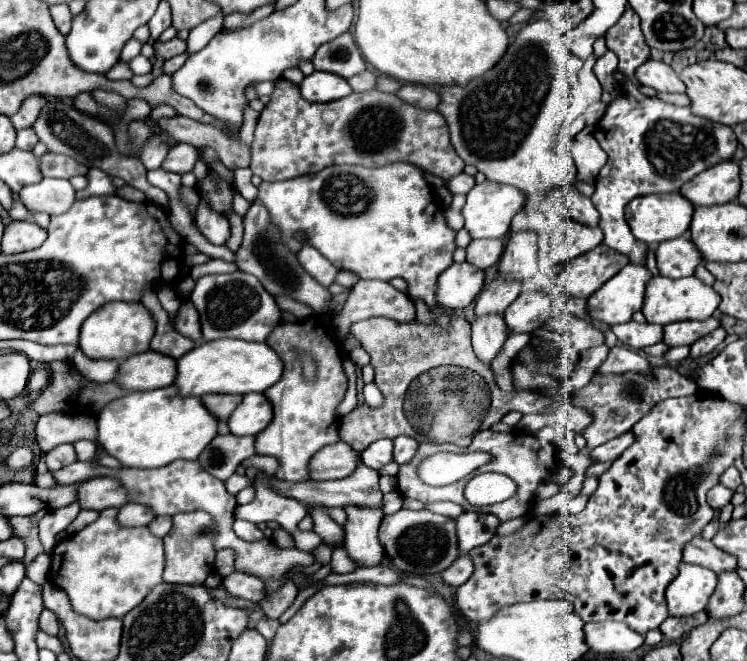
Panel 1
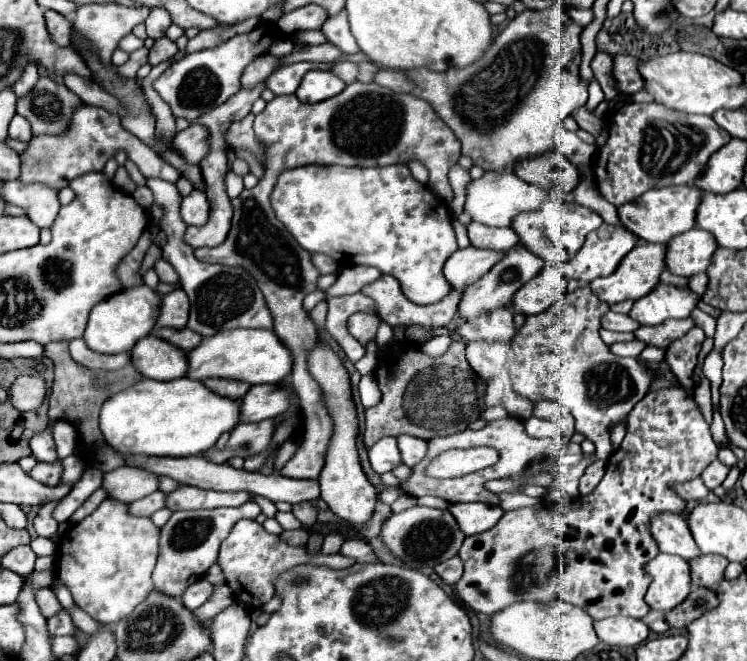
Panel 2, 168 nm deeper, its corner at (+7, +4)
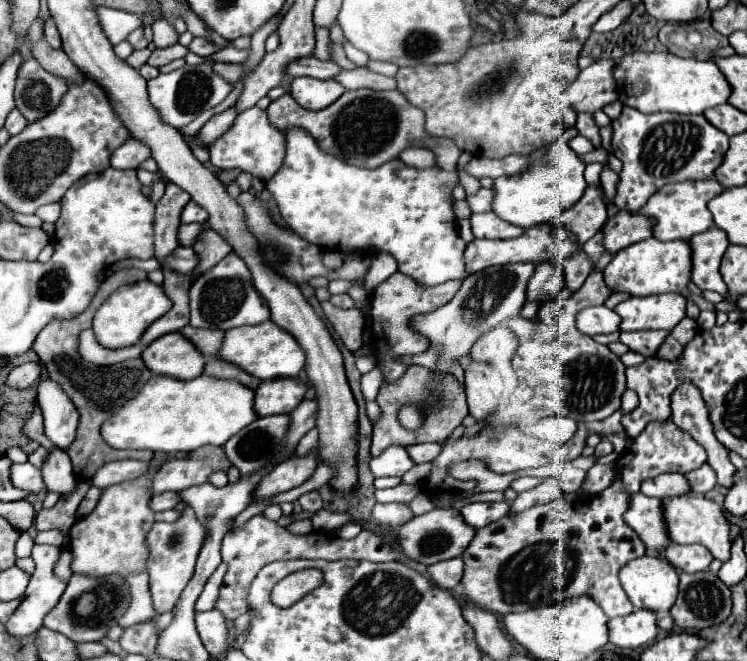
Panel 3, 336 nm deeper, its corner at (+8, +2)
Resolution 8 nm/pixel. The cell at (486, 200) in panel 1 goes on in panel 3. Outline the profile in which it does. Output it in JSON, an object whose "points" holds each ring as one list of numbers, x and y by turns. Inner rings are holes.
{"points":[[576,127,568,128,549,148,545,148,543,152,533,152,533,170,509,178,495,178,493,184,495,198,491,210,501,220,527,230,529,226,555,220,565,208,573,206,581,198,583,190,587,188,583,176,585,164,577,158,577,154,569,148,568,144,569,140,577,134]]}

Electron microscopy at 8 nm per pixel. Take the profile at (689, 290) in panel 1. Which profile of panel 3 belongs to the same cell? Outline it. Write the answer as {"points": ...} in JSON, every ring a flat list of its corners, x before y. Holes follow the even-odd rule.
{"points":[[657,294,643,298,629,298,621,302,615,312,623,318,621,330,673,330,683,320,681,294]]}

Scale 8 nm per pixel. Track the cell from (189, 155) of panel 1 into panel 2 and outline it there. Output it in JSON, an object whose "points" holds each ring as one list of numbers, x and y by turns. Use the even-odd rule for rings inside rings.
{"points":[[194,124,184,132,176,132,174,148,186,158,190,164,200,164,200,160,210,152,208,146,208,130,202,124]]}

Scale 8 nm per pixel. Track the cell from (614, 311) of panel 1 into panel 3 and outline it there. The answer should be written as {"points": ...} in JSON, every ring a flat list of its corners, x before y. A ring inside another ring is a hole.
{"points":[[647,238,615,254,609,266,603,270,603,278,611,292,651,296,663,292,683,292,689,284,689,272,691,272,691,248,687,240,661,242,655,238]]}

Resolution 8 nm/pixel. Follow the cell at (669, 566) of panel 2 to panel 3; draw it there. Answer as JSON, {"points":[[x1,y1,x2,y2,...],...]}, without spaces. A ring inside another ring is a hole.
{"points":[[645,554,621,570,621,584,637,610,669,612,679,594,679,574,665,560]]}

